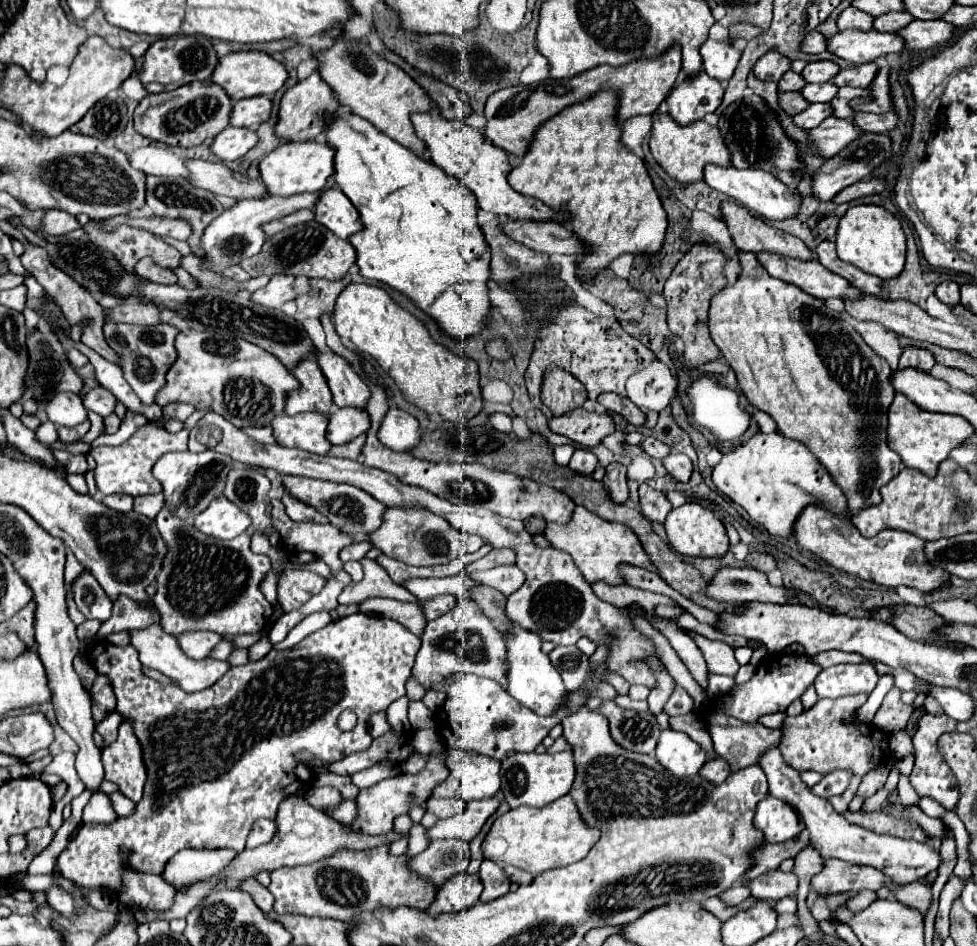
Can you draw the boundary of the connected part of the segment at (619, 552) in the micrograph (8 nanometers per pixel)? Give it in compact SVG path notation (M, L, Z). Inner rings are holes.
M576 507L572 511L572 517L570 517L568 523L548 523L548 529L544 529L542 535L544 537L548 535L548 541L550 541L552 547L562 549L562 551L572 555L576 567L582 571L582 575L588 579L588 583L606 581L608 585L622 585L624 575L618 569L622 563L658 573L656 567L652 565L650 557L642 549L640 539L630 531L630 527L620 525L620 523L604 521L598 515L592 515L584 507Z

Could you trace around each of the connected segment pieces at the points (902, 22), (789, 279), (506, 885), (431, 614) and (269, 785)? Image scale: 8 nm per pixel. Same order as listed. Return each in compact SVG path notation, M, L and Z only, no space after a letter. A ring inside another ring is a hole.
M900 11L900 13L888 13L888 15L874 17L872 27L876 27L876 31L882 31L882 33L896 33L898 29L906 27L910 21L914 21L912 15L908 15L906 11Z
M756 253L760 265L776 279L800 287L804 293L816 299L830 299L830 297L856 297L860 291L852 287L844 277L828 271L818 261L800 261L776 253Z
M484 859L480 867L480 877L484 883L484 901L494 901L510 891L510 879L498 863Z
M438 595L438 597L434 597L422 605L422 613L424 613L426 621L432 621L432 619L448 613L454 605L456 605L454 595Z
M348 615L314 631L294 649L272 649L256 663L230 667L222 679L208 687L208 691L188 695L174 685L148 679L142 673L142 663L132 645L116 647L102 639L100 645L88 649L86 659L100 675L110 679L116 695L116 713L132 723L134 735L142 747L148 779L144 797L136 803L132 815L112 823L80 825L80 831L58 857L62 875L79 885L82 883L86 889L108 887L118 891L122 883L120 871L124 867L118 855L120 847L132 851L124 861L126 867L154 875L162 873L164 863L172 855L188 847L228 847L238 853L244 851L252 823L262 817L274 819L280 801L288 795L302 795L312 781L312 769L294 759L296 751L306 747L316 759L334 763L350 753L370 747L372 737L368 735L368 719L372 713L386 711L390 703L406 695L406 681L410 679L418 647L418 637L396 621L376 615ZM346 709L358 715L358 725L352 731L338 729L338 717Z

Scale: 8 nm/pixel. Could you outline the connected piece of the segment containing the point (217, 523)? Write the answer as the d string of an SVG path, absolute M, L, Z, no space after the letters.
M224 495L216 497L200 515L196 515L196 529L218 539L234 539L248 527L248 515Z

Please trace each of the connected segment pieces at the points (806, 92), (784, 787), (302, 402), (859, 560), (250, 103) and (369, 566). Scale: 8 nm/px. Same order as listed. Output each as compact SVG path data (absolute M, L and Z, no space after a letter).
M808 83L800 93L808 103L830 103L832 95L836 95L834 83Z
M778 747L766 749L760 755L758 765L762 767L762 771L768 777L770 795L774 795L778 799L784 799L786 803L796 807L796 811L800 813L800 817L806 823L808 839L810 839L812 847L824 859L838 857L838 859L844 859L844 861L876 867L876 869L884 871L888 877L892 877L896 885L912 883L912 881L916 881L916 879L920 879L920 877L924 877L924 875L928 875L928 873L932 873L932 871L936 871L940 867L940 863L942 863L940 853L936 849L932 849L930 845L900 839L900 837L892 837L892 835L878 835L878 833L868 831L868 829L864 829L860 825L848 823L840 813L834 811L834 807L830 805L828 799L822 799L822 797L814 795L810 791L810 787L806 783L802 783L800 773L796 769L788 767L788 763L784 763Z
M304 357L292 373L300 381L300 387L286 395L284 411L288 411L288 415L302 411L320 411L324 415L330 415L332 395L324 383L324 375L320 375L320 369L316 367L316 361L312 357Z
M808 507L808 511L804 511L804 515L800 515L800 519L796 521L794 539L802 549L822 557L832 567L866 581L874 581L878 585L886 585L892 589L906 585L922 593L930 593L950 585L952 575L928 563L924 555L926 541L906 531L884 529L880 531L880 535L866 539L860 535L860 531L856 531L852 521L840 519L836 515L828 515L828 511L820 511L818 507Z
M268 95L240 99L232 109L232 127L248 127L256 129L258 125L266 123L272 113L272 99Z
M362 557L360 559L362 567L364 567L364 579L360 582L353 582L340 593L338 602L342 605L350 605L350 603L360 603L368 597L394 597L398 601L418 601L418 597L414 597L410 591L406 591L404 587L396 585L386 571L380 569L376 559L368 559Z

